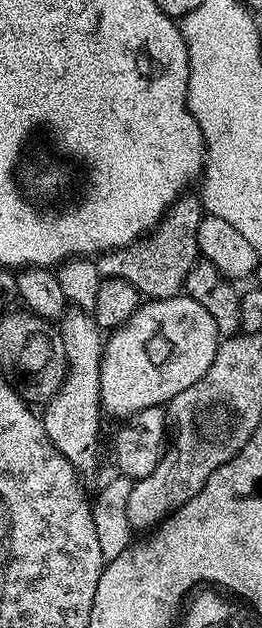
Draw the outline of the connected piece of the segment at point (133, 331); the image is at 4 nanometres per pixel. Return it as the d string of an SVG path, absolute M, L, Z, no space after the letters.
M184 294L163 298L162 300L146 299L123 322L123 326L112 329L105 340L105 350L101 354L101 373L99 386L101 387L101 406L106 413L113 416L128 418L135 412L142 412L144 408L159 408L168 405L169 401L183 394L187 386L195 386L203 374L211 366L217 353L219 333L215 326L215 318L207 314L199 302Z

